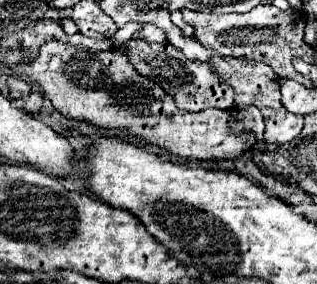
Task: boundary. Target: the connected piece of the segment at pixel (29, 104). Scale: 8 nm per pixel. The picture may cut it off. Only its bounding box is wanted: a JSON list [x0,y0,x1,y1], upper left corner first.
[23,89,43,115]

